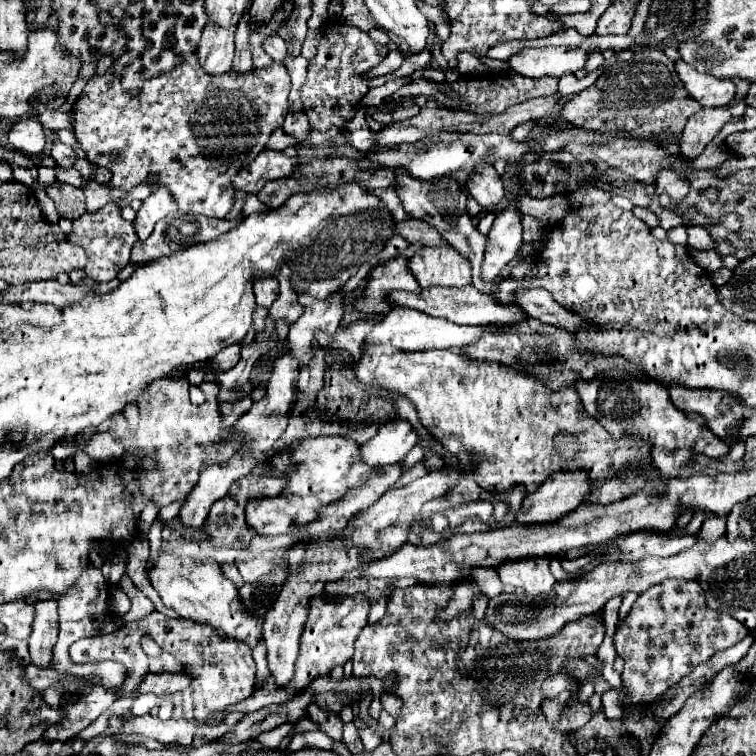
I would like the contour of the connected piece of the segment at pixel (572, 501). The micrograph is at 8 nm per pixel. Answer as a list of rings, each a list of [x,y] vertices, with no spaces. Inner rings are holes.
[[[557,471],[547,477],[535,491],[531,491],[521,511],[517,513],[519,523],[547,523],[571,513],[583,497],[591,491],[593,483],[587,471]]]

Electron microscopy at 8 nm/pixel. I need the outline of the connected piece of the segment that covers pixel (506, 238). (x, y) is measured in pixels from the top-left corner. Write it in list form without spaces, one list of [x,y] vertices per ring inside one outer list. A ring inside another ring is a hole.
[[[515,199],[497,213],[493,227],[487,235],[487,247],[481,265],[481,277],[485,283],[493,281],[501,269],[515,259],[515,253],[521,247],[521,215],[515,213]]]

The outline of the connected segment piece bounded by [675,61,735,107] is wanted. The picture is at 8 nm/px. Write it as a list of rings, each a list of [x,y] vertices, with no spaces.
[[[675,61],[675,71],[683,81],[687,95],[699,101],[701,105],[707,105],[707,107],[727,105],[735,95],[733,81],[719,81],[717,77],[697,73],[697,69],[691,69],[691,65],[687,65],[685,61]]]

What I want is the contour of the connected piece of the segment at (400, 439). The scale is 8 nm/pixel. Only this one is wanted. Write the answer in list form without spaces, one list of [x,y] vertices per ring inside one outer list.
[[[389,421],[379,427],[377,435],[359,445],[359,457],[369,467],[383,467],[401,461],[419,441],[417,431],[409,421]]]

